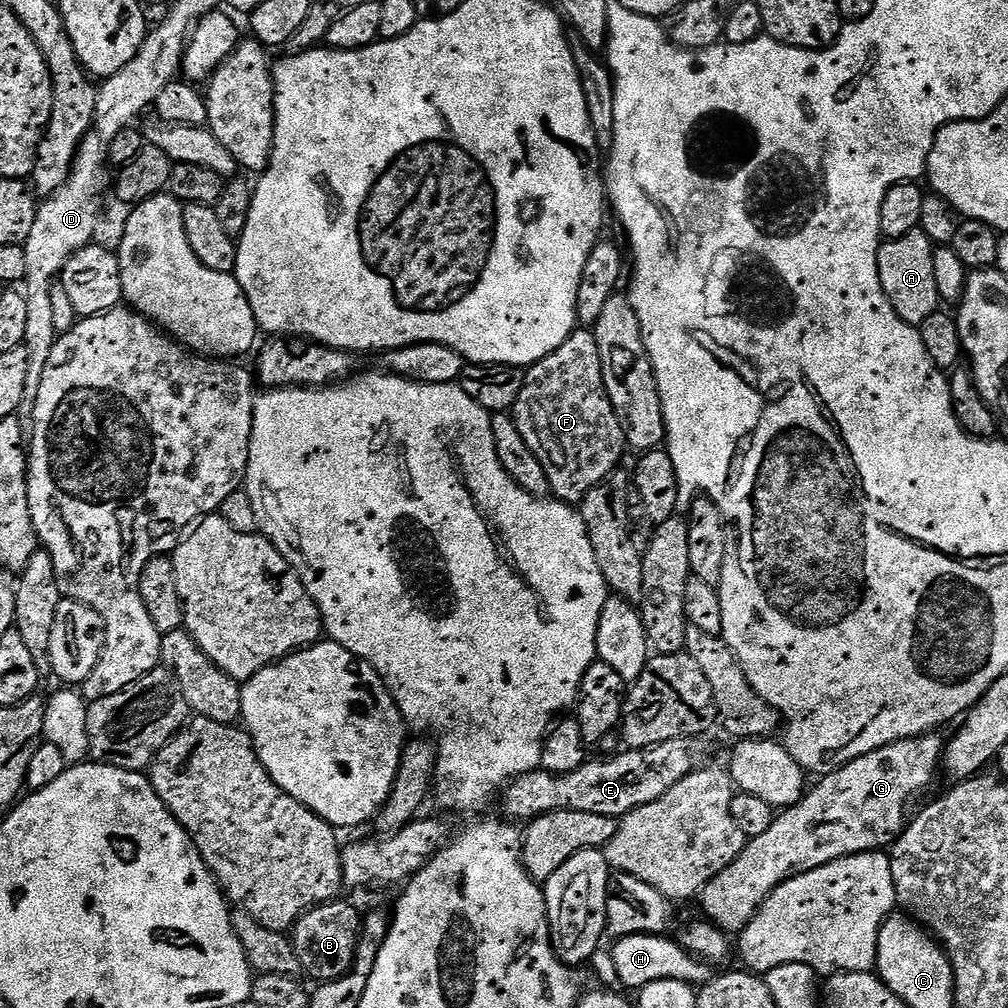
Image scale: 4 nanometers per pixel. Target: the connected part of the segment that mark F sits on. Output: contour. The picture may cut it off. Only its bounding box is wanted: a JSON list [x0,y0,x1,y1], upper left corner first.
[510,330,626,506]

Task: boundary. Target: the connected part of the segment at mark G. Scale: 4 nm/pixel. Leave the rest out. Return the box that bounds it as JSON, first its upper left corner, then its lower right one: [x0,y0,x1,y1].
[698,734,945,934]

